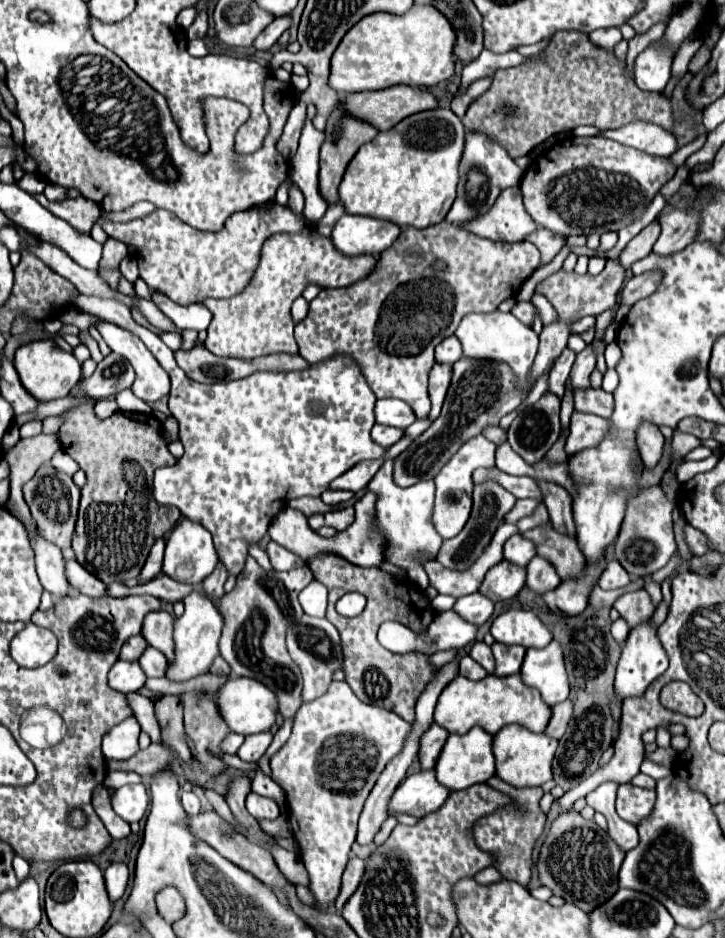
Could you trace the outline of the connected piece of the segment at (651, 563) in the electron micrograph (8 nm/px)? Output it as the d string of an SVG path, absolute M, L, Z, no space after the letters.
M651 486L647 490L641 488L639 496L635 496L631 504L627 504L627 512L615 544L615 558L631 576L637 578L649 576L661 570L673 558L677 550L677 542L673 536L671 512L673 512L673 504L665 500L661 486Z

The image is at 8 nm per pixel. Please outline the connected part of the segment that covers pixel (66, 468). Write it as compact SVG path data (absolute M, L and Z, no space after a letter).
M59 450L53 458L51 458L51 464L57 468L57 470L61 470L61 472L65 472L65 474L69 474L69 476L73 476L77 470L79 470L79 466L71 460L71 456L67 456L63 450Z

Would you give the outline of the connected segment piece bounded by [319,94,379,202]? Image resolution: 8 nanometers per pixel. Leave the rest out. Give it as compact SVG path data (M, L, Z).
M339 94L339 102L335 104L331 116L327 118L327 126L325 126L325 142L323 142L323 146L321 146L319 190L321 190L321 194L323 194L323 198L325 198L327 202L335 202L335 200L339 200L339 196L337 196L337 188L339 188L339 184L341 184L341 180L343 180L343 174L345 174L345 170L347 170L351 158L353 158L355 152L361 148L361 144L371 142L371 140L379 134L379 130L377 130L373 124L369 124L369 122L365 122L365 120L359 120L359 118L351 116L351 114L343 108L345 98L347 98L347 94Z

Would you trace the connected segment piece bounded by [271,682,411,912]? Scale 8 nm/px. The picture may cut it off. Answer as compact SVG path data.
M331 682L325 696L307 702L299 708L293 720L293 732L285 746L271 758L271 778L285 790L289 802L289 822L295 840L301 846L301 862L305 852L305 868L309 872L309 890L315 898L315 910L327 912L341 890L341 876L351 858L351 846L357 834L357 820L363 804L375 786L383 768L405 746L405 738L411 732L411 724L379 706L361 702L347 682Z

